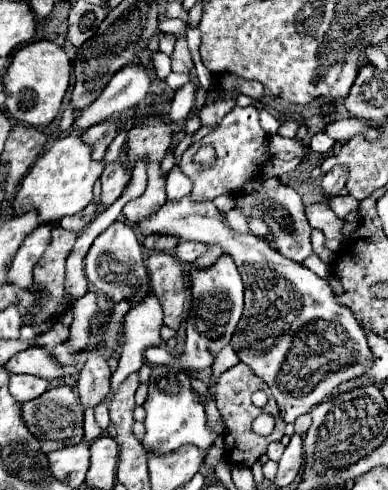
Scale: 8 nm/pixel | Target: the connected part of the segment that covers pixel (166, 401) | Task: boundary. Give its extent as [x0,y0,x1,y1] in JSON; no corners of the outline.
[142,365,218,451]

